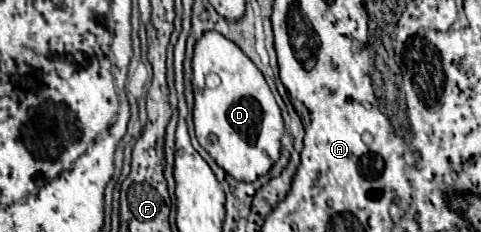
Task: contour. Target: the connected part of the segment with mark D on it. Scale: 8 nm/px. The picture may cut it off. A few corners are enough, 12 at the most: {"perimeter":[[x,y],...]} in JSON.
{"perimeter":[[220,32],[192,58],[200,146],[236,180],[280,156],[256,64]]}

